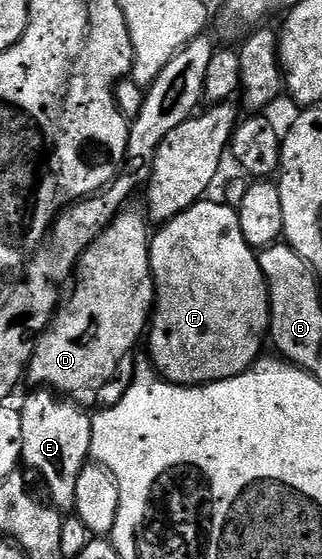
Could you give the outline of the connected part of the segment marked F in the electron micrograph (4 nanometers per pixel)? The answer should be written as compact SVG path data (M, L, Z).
M201 199L195 205L191 205L186 211L182 211L172 221L163 222L160 229L155 230L150 241L150 256L152 259L152 277L156 281L156 304L150 318L150 332L146 337L150 360L157 373L173 385L211 385L213 381L225 381L227 377L237 377L238 374L246 372L251 365L256 364L261 356L260 348L264 345L264 337L270 333L270 298L268 295L268 282L264 279L264 273L260 269L257 250L246 243L242 235L242 223L239 212L228 205L219 205L216 201Z

